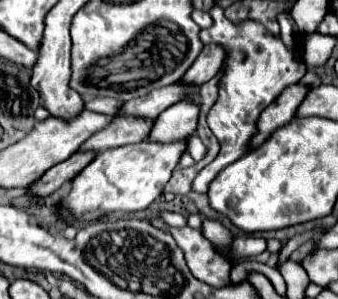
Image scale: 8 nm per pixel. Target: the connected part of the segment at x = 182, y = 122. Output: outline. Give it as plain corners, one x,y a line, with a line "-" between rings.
193,101
171,105
171,109
165,109
155,119
155,129
149,133
149,141
179,141
191,137
197,131
199,109
199,103

